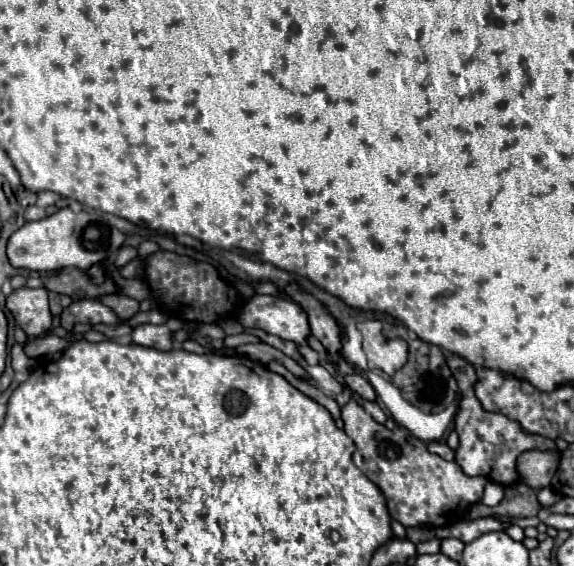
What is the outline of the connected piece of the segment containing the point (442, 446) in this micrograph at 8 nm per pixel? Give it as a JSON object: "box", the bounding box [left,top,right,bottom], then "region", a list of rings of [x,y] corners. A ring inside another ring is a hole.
{"box":[428,441,454,461],"region":[[[432,441],[432,443],[428,443],[428,451],[440,455],[440,457],[446,459],[446,461],[452,461],[452,459],[454,459],[454,451],[452,451],[446,443],[442,443],[442,441]]]}

